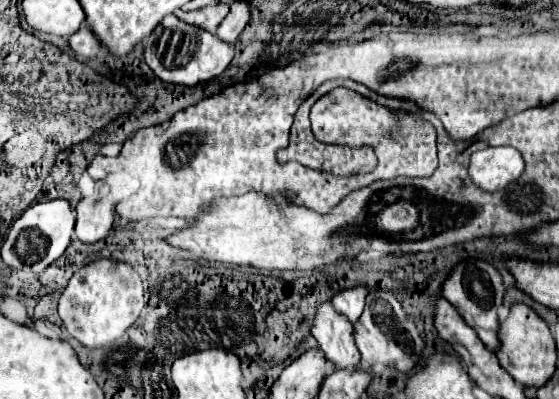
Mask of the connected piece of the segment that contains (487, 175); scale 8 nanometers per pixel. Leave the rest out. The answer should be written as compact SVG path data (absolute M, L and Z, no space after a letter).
M484 148L470 156L468 174L480 190L498 192L524 172L524 158L516 148Z

